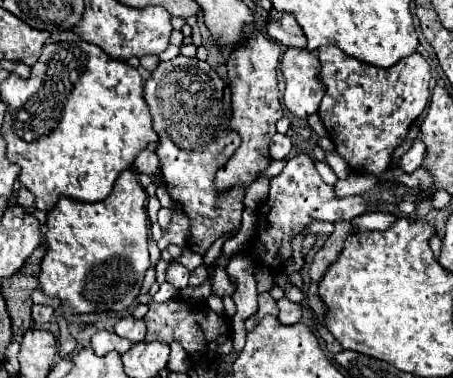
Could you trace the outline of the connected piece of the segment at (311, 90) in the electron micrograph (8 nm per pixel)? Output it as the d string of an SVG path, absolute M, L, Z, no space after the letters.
M293 49L283 53L281 73L285 77L285 107L299 119L317 113L317 107L325 95L325 85L319 81L319 57L317 51Z

